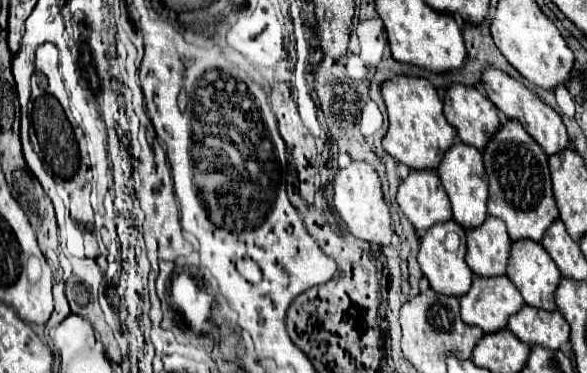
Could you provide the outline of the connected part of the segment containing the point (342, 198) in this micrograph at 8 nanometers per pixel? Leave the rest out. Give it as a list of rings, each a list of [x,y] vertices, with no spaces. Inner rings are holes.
[[[352,161],[348,167],[340,169],[334,177],[334,209],[346,223],[348,231],[374,245],[390,245],[392,241],[392,217],[386,201],[382,199],[382,185],[376,169],[364,161]]]

